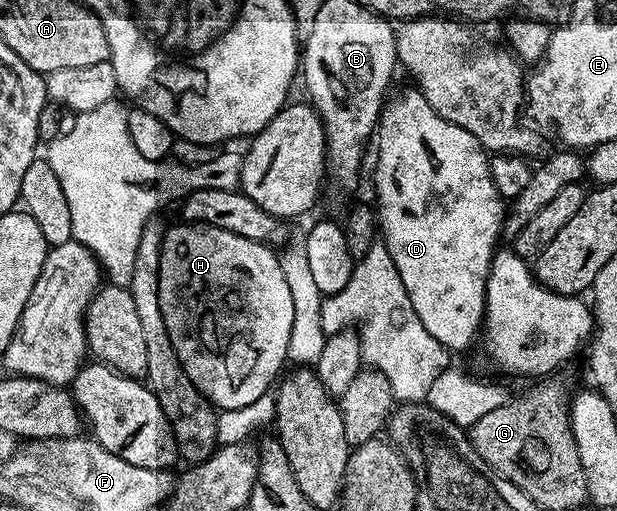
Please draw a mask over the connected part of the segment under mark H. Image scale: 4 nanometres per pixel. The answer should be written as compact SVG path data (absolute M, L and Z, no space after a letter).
M207 225L179 226L169 226L165 230L160 250L162 317L190 381L194 381L209 403L217 408L240 410L268 393L286 367L294 304L283 277L280 256L269 244L247 239L226 229Z

